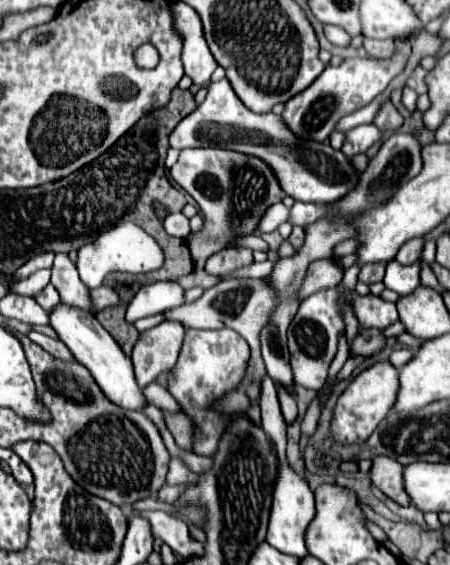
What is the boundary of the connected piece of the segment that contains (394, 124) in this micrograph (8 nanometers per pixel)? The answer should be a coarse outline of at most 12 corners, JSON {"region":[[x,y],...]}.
{"region":[[390,101],[382,105],[374,125],[396,131],[404,117]]}

